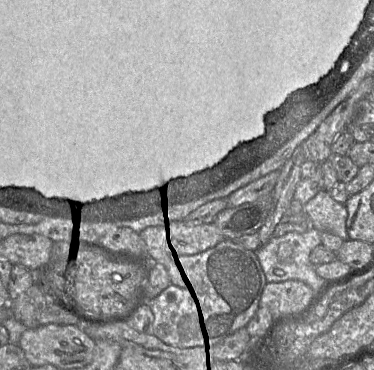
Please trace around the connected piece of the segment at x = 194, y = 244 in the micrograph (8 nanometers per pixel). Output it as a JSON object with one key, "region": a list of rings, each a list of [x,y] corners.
{"region":[[[188,223],[161,225],[165,228],[166,241],[176,255],[196,255],[226,239],[213,224]]]}

